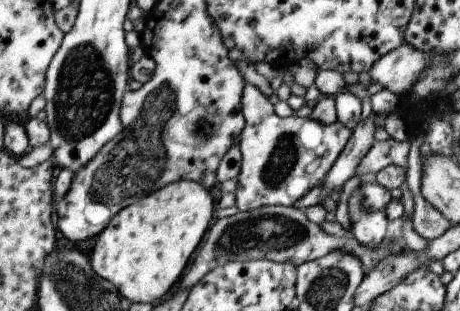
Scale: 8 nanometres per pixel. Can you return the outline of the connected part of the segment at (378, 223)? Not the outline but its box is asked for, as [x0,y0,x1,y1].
[347,186,386,249]

